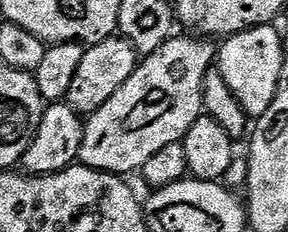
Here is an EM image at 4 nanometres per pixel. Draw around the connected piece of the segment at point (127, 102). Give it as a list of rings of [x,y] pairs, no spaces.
[[[197,34],[181,35],[185,36],[170,36],[167,42],[163,42],[163,46],[159,46],[159,50],[144,57],[131,74],[131,78],[127,78],[127,82],[123,82],[123,86],[115,90],[115,95],[103,102],[103,106],[99,106],[99,110],[85,120],[80,163],[89,168],[97,168],[101,172],[136,173],[143,166],[143,162],[163,150],[163,146],[184,141],[187,130],[191,130],[191,126],[195,126],[195,122],[203,114],[203,78],[209,73],[209,69],[214,67],[219,48],[212,39],[202,38]]]

